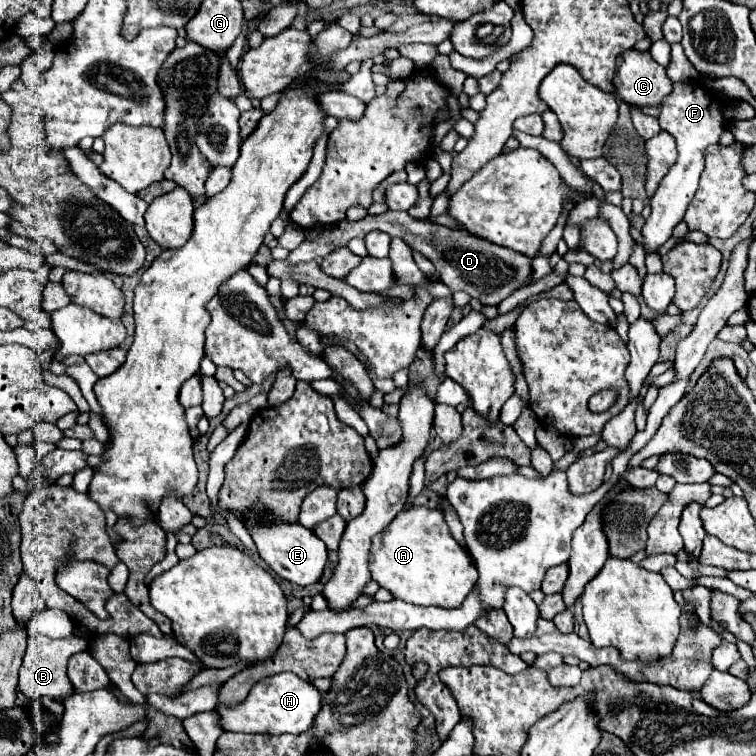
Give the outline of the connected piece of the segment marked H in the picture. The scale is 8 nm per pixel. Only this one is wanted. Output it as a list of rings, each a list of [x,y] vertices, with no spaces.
[[[280,673],[280,675],[260,679],[242,703],[234,707],[220,703],[214,707],[214,711],[220,715],[218,723],[224,731],[300,735],[302,731],[310,729],[314,715],[320,709],[320,701],[322,701],[322,693],[316,687],[312,687],[308,681],[302,681],[292,673]]]

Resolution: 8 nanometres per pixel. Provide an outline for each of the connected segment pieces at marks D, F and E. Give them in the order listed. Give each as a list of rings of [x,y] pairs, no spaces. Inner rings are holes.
[[[386,211],[382,215],[366,215],[360,221],[340,221],[338,225],[330,225],[328,229],[322,229],[322,233],[314,241],[304,241],[298,249],[294,249],[288,259],[294,263],[300,261],[312,261],[316,257],[326,257],[334,249],[348,245],[354,237],[364,237],[370,231],[384,231],[390,237],[400,237],[404,243],[408,243],[414,251],[420,251],[426,259],[430,259],[438,271],[438,277],[444,285],[448,285],[452,291],[464,291],[470,297],[478,299],[482,305],[498,307],[502,299],[512,295],[516,289],[524,287],[532,279],[532,259],[514,253],[512,249],[502,249],[500,245],[494,245],[490,241],[482,241],[466,231],[452,231],[442,225],[434,225],[426,219],[412,219],[406,211]]]
[[[674,83],[672,93],[664,97],[658,121],[660,121],[660,127],[676,139],[678,161],[660,181],[660,187],[650,199],[652,213],[646,217],[646,223],[642,225],[642,231],[640,231],[642,247],[646,253],[658,253],[658,247],[666,243],[666,239],[672,235],[672,229],[684,219],[686,207],[690,205],[698,189],[698,177],[704,169],[704,151],[706,147],[718,143],[720,133],[726,129],[726,119],[722,117],[724,105],[726,105],[726,99],[718,101],[712,95],[708,95],[704,89],[696,89],[692,83]]]
[[[258,505],[258,507],[250,507],[246,509],[244,517],[246,521],[246,529],[250,531],[258,555],[284,579],[288,579],[290,583],[296,585],[312,585],[320,579],[324,565],[328,561],[328,549],[326,545],[314,535],[312,529],[306,529],[302,525],[296,523],[288,523],[282,521],[282,517],[274,517],[266,505]]]

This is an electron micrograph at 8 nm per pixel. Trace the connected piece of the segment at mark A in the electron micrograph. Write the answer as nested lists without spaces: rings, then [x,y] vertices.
[[[408,505],[402,513],[394,517],[394,521],[372,539],[370,547],[370,577],[376,581],[382,589],[390,591],[394,599],[422,605],[422,607],[442,607],[442,609],[454,609],[462,605],[462,601],[468,597],[468,593],[474,589],[478,581],[478,571],[470,567],[468,553],[454,541],[450,535],[450,529],[446,525],[444,513],[440,509],[430,509],[426,505]]]

